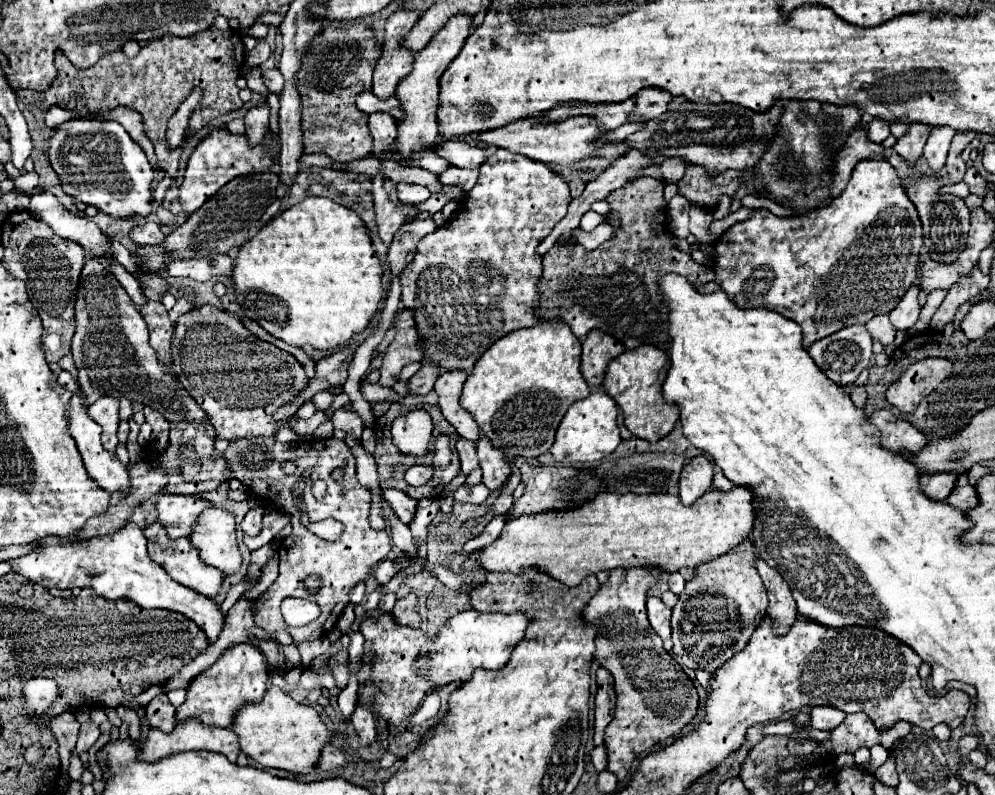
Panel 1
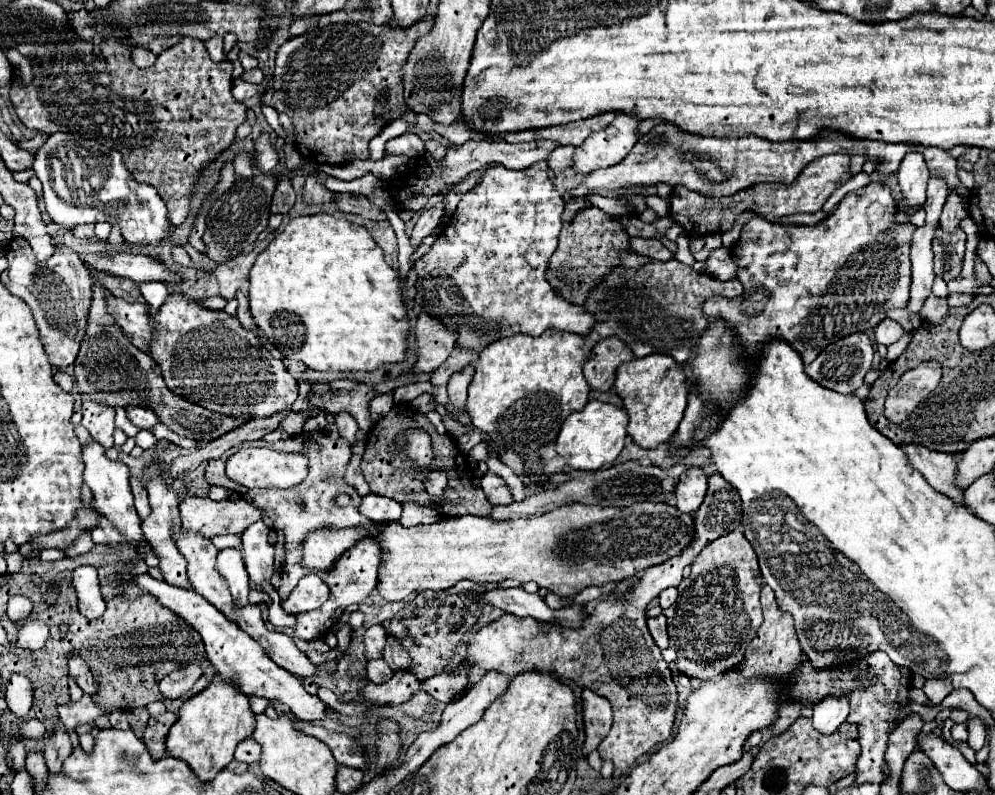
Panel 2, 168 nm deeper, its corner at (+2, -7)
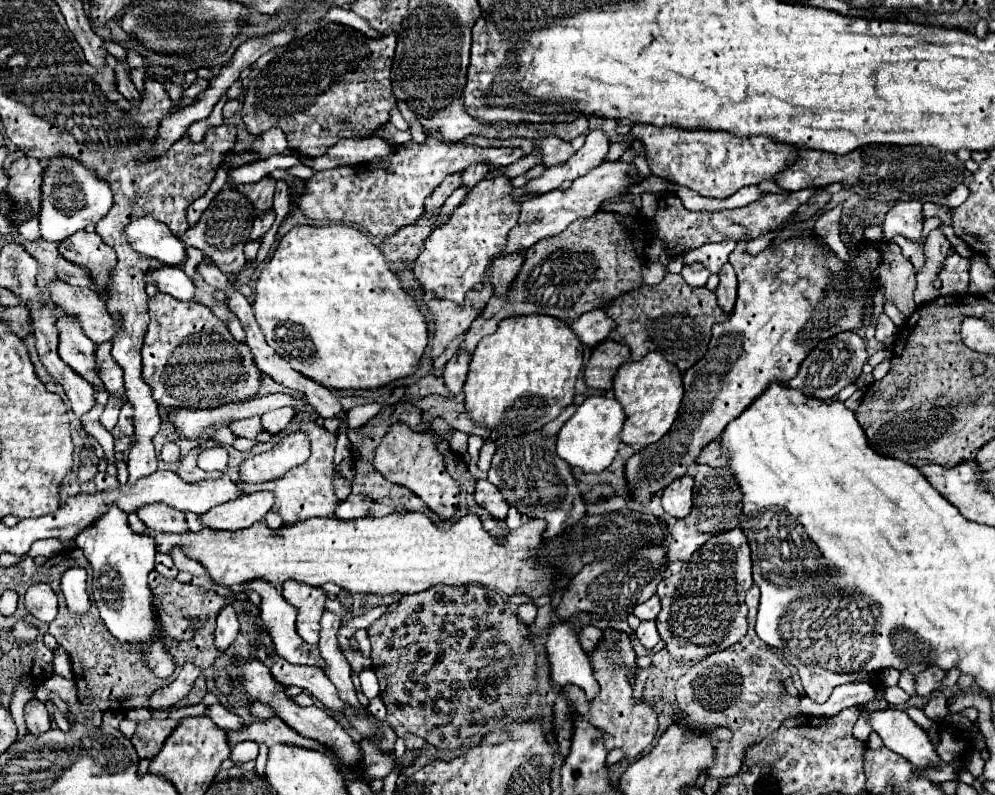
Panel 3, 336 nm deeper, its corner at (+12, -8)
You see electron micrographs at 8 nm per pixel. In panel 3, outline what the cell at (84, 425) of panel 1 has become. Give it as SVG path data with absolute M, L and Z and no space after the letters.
M110 504L108 512L104 512L94 524L80 532L80 536L76 538L76 546L84 552L84 556L94 568L92 594L108 630L120 642L148 642L148 666L154 670L158 678L168 678L174 670L172 656L166 654L162 642L150 644L160 636L148 586L148 572L154 570L154 540L150 536L136 534L128 524L128 514L124 514L124 510L120 510L116 504Z

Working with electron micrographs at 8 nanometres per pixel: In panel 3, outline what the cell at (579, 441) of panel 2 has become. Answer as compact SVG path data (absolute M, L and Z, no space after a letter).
M590 396L586 398L574 412L574 416L560 428L558 436L556 436L556 454L566 460L572 468L580 468L582 472L602 472L604 468L608 468L618 452L620 446L620 428L624 424L626 416L622 406L612 398L612 396Z

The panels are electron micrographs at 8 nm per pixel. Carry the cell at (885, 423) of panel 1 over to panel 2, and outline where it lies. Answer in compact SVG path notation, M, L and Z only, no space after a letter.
M904 445L904 453L910 459L910 465L916 467L924 479L940 493L948 495L954 501L964 499L964 489L956 485L956 457L950 453L932 451L920 445Z

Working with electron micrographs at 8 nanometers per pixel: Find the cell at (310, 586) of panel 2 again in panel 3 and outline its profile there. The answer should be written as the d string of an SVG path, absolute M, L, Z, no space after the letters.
M256 578L256 580L248 580L242 584L244 590L252 590L252 592L258 592L262 602L260 602L260 620L262 620L262 626L264 630L272 636L272 642L274 642L274 648L278 652L278 656L282 656L284 660L292 662L292 664L308 664L308 666L324 666L320 664L320 654L318 654L318 648L316 646L310 646L308 642L300 640L300 636L296 634L296 628L294 628L294 620L296 620L296 608L292 604L288 604L288 600L280 594L280 590L276 586L272 586L270 582L266 582L264 578Z

